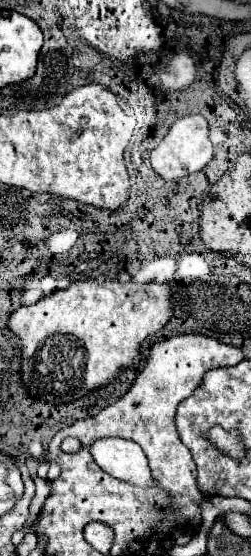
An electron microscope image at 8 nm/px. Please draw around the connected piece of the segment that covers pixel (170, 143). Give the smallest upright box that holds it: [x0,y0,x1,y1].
[151,114,213,180]

